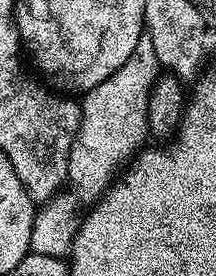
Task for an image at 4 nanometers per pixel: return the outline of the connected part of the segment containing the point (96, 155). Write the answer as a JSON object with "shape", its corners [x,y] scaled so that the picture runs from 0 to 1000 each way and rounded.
{"shape":[[[667,127],[634,141],[634,170],[616,170],[597,214],[579,214],[579,228],[560,228],[560,243],[542,243],[486,301],[449,301],[449,315],[380,341],[384,413],[319,547],[301,681],[167,761],[153,837],[139,841],[148,917],[250,935],[296,935],[324,920],[389,764],[472,714],[556,616],[667,536],[662,507],[685,507],[690,330],[741,261],[727,185],[708,185],[708,141]]]}

